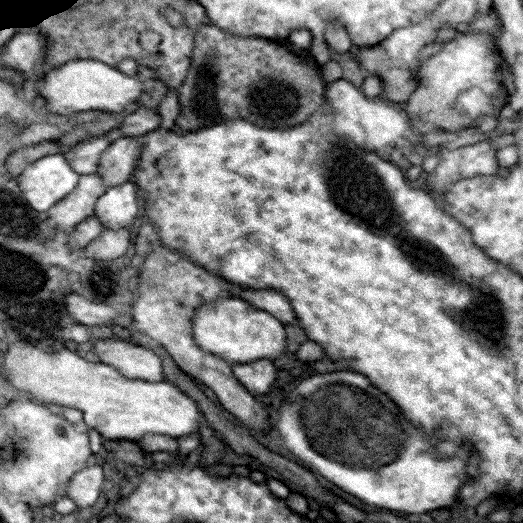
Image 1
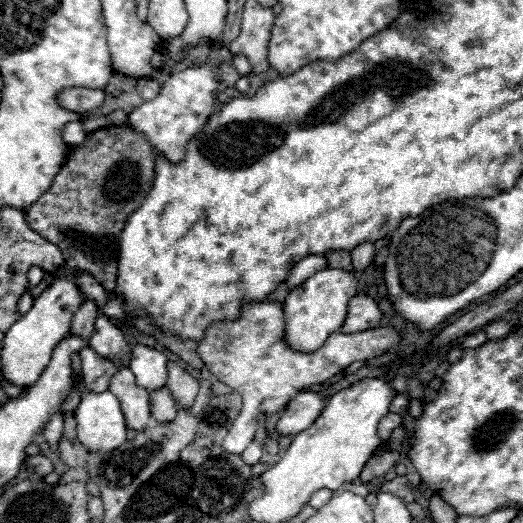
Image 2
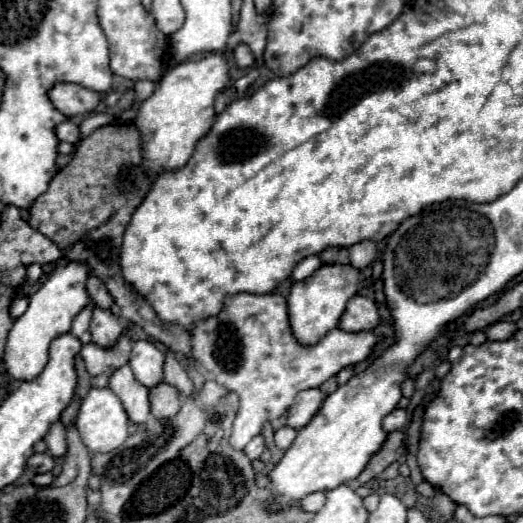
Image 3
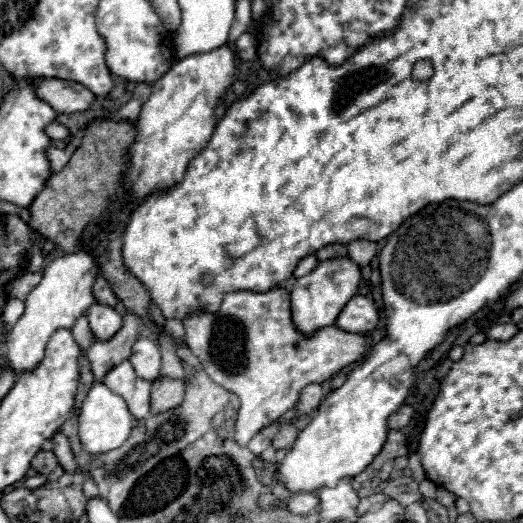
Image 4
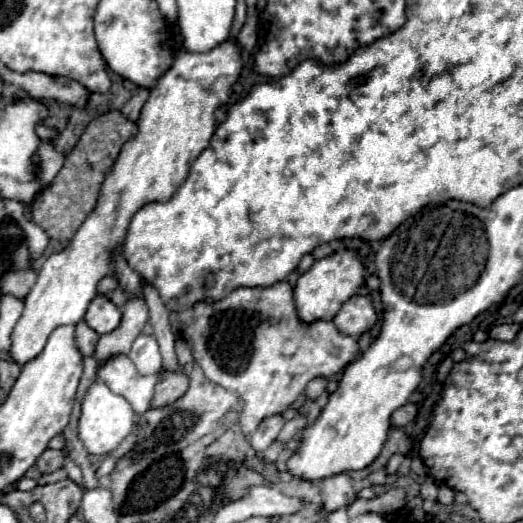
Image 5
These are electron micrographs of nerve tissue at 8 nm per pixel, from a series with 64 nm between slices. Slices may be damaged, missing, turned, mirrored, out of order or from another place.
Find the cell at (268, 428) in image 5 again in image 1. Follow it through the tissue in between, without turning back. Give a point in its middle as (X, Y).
(76, 333)

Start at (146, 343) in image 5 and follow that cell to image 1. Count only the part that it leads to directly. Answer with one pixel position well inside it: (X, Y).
(116, 211)

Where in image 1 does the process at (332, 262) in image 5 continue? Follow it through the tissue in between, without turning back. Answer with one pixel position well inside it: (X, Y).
(228, 329)

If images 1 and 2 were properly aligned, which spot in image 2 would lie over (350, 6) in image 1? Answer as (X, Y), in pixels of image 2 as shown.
(66, 75)

